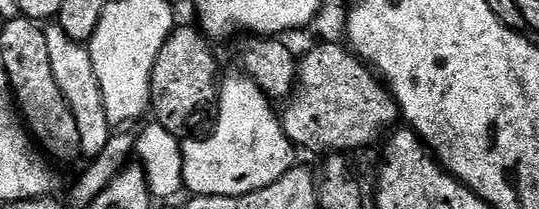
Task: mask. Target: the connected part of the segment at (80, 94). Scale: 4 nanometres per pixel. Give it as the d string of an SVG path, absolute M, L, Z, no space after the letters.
M57 22L46 28L48 38L48 59L52 61L52 74L56 74L56 86L64 94L72 114L76 118L76 126L80 126L82 139L82 156L95 158L108 145L112 135L112 121L105 113L108 107L101 94L100 78L96 78L96 70L92 66L89 47L85 43L68 38L68 34Z

